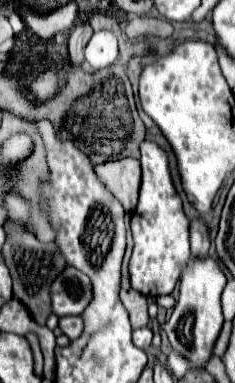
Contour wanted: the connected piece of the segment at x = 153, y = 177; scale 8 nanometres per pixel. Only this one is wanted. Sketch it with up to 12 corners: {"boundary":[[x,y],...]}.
{"boundary":[[142,142],[132,288],[170,294],[190,258],[168,156]]}

